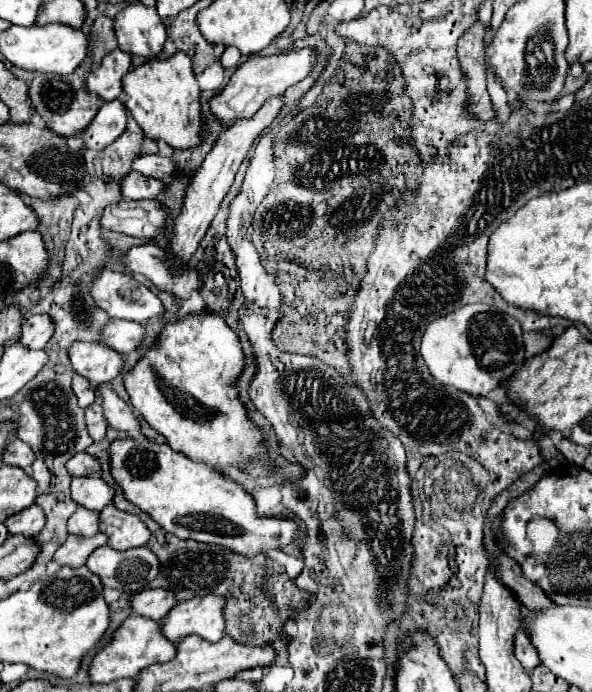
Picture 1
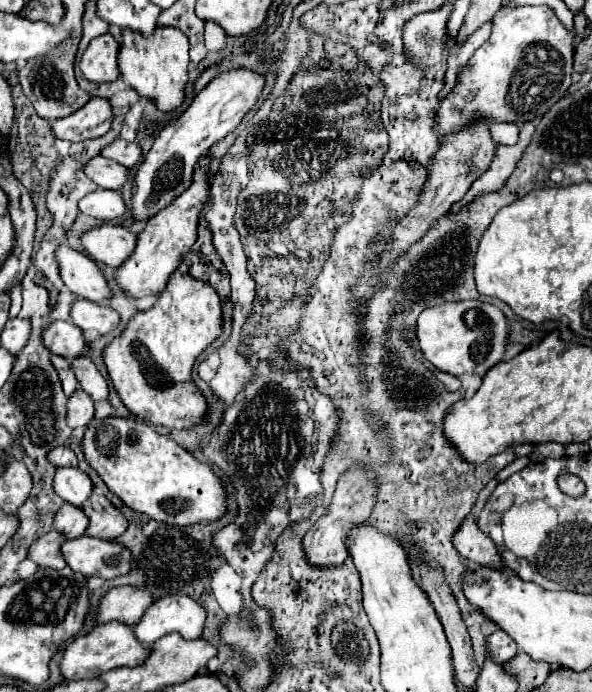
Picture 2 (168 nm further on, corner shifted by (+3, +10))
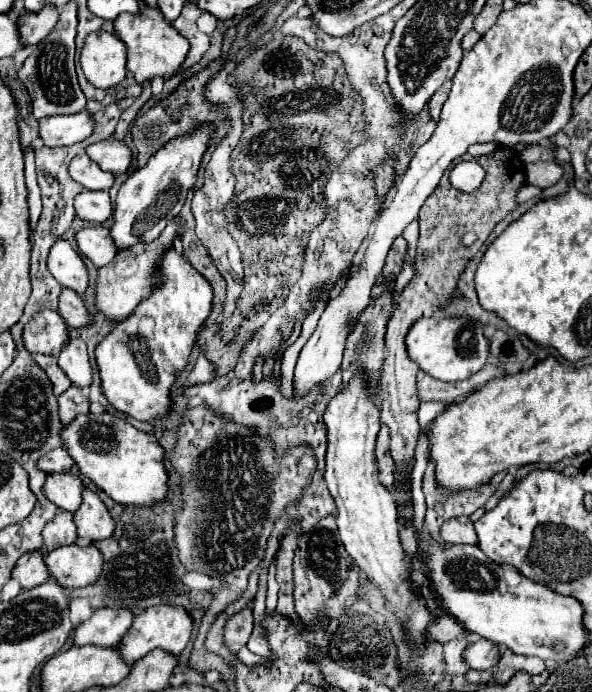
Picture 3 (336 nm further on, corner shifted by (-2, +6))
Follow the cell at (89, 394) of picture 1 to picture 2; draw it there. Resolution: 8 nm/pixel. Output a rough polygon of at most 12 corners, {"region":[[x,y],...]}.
{"region":[[53,354],[55,366],[65,396],[77,388],[75,374],[65,358]]}

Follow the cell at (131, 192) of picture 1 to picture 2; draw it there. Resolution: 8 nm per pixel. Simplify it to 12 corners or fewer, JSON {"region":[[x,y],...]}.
{"region":[[95,156],[85,174],[99,188],[121,190],[127,168]]}

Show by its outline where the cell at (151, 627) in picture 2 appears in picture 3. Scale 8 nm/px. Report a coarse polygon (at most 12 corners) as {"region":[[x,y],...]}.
{"region":[[178,604],[136,614],[120,640],[130,664],[162,648],[180,654],[194,622]]}

